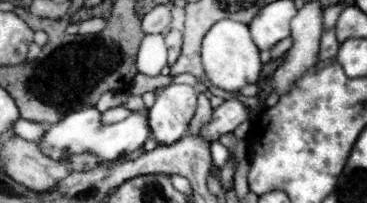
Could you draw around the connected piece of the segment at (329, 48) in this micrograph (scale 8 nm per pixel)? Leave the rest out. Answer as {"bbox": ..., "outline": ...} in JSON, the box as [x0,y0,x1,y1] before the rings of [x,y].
{"bbox":[318,29,340,61],"outline":[[[334,29],[326,31],[326,33],[322,35],[322,39],[320,39],[320,53],[318,53],[320,61],[326,61],[326,59],[334,57],[334,55],[338,53],[338,49],[340,49],[340,43],[336,41],[336,35],[334,35]]]}

